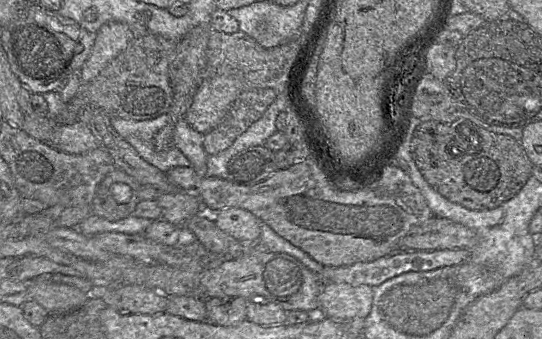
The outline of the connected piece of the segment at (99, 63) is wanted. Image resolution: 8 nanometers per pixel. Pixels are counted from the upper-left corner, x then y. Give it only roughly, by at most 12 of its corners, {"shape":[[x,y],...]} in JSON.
{"shape":[[122,22],[94,35],[80,70],[82,88],[134,39]]}

